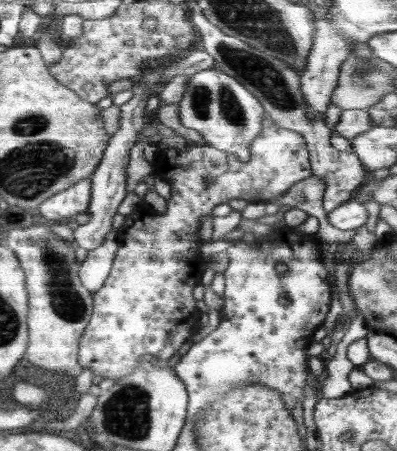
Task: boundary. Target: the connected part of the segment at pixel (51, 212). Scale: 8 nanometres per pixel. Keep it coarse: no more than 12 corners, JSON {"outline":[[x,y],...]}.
{"outline":[[88,176],[42,202],[34,213],[56,223],[86,212]]}

